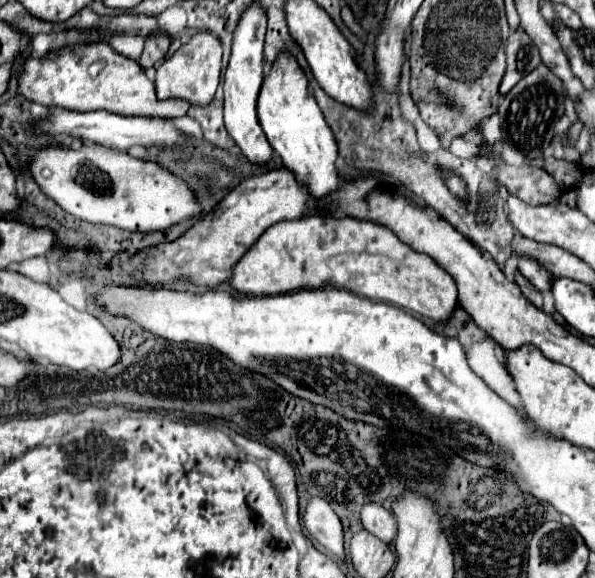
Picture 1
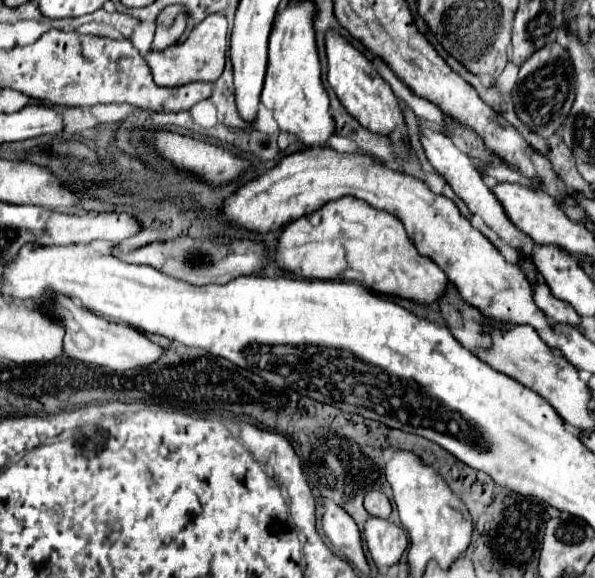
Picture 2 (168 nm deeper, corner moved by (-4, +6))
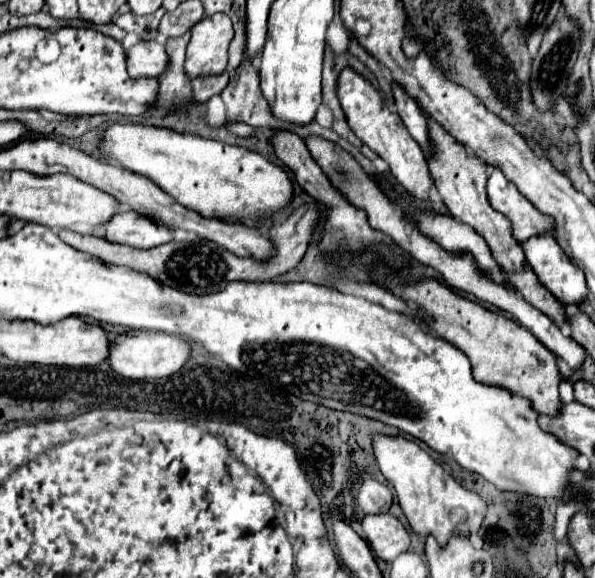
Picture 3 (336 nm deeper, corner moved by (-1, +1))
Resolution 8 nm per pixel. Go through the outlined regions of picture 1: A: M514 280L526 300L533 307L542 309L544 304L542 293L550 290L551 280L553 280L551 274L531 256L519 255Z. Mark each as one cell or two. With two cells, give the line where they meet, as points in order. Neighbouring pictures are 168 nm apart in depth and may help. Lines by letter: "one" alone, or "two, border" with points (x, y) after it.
A: two, border (517, 271), (530, 282), (542, 292)

